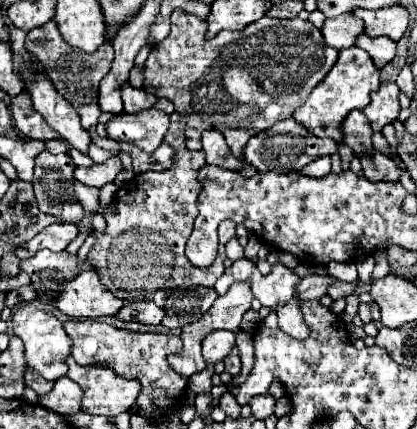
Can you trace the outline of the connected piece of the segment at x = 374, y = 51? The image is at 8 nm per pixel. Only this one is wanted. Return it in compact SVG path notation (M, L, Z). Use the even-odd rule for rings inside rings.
M360 33L360 37L356 39L354 45L364 49L372 57L372 61L378 69L382 69L396 55L396 43L388 37L368 37L366 33Z

